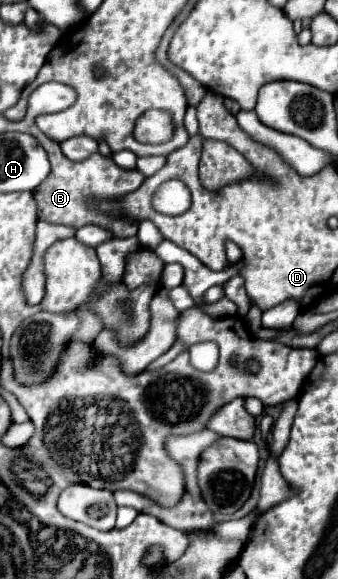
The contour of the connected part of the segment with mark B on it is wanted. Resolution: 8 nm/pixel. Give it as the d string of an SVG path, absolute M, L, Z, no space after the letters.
M40 135L38 143L44 147L48 153L52 171L48 179L34 191L34 199L38 201L38 217L48 221L48 223L60 223L60 225L72 225L72 227L84 227L84 225L100 225L106 227L114 233L114 237L134 237L138 233L138 223L124 219L124 217L114 217L106 215L100 211L90 209L88 199L120 199L132 191L136 191L144 183L144 175L138 169L122 169L114 163L112 157L102 157L100 153L94 153L92 157L76 163L70 161L66 155L62 155L60 143L52 141L46 136Z

